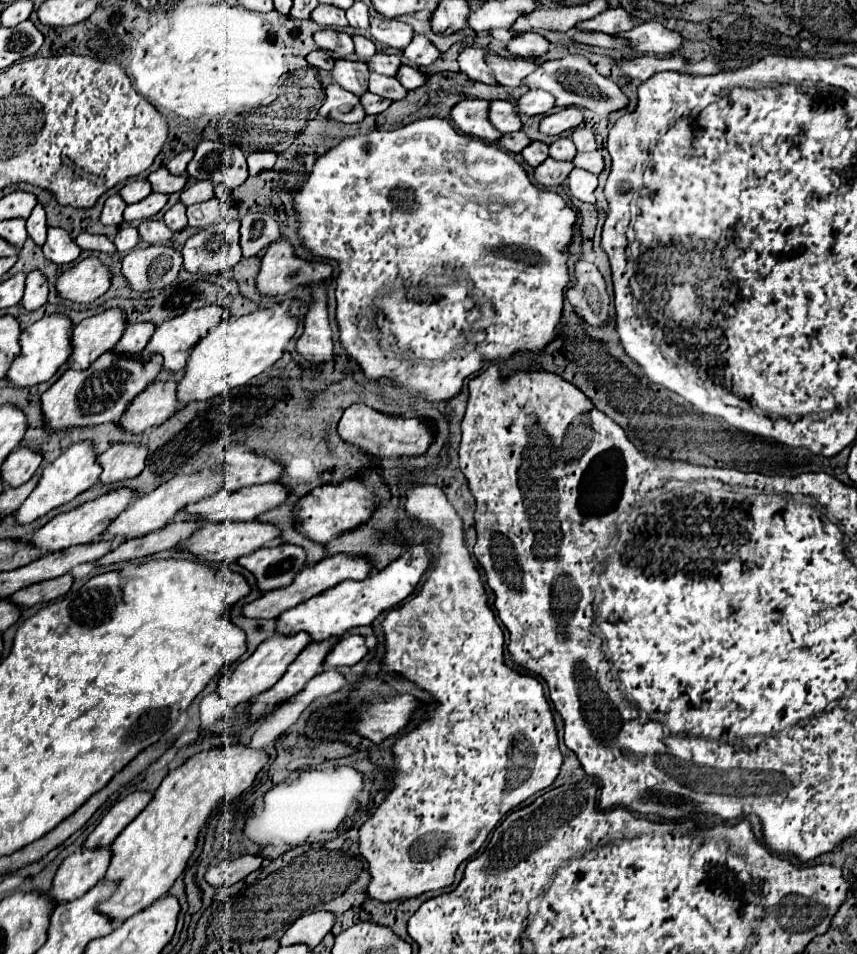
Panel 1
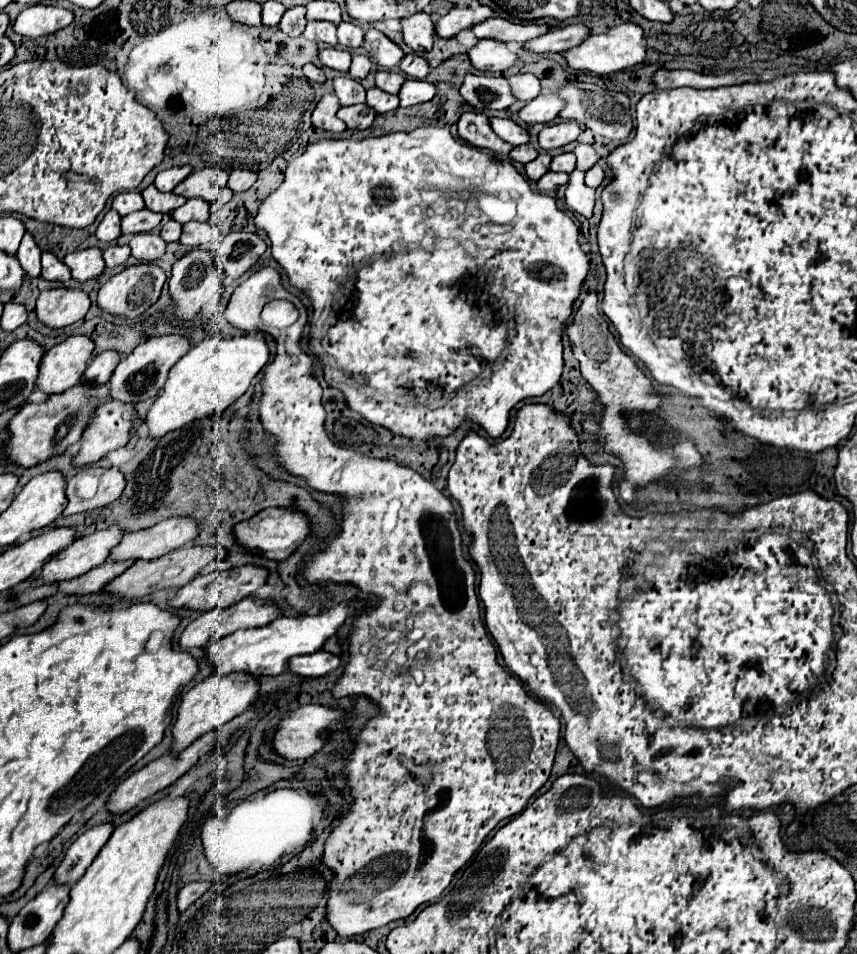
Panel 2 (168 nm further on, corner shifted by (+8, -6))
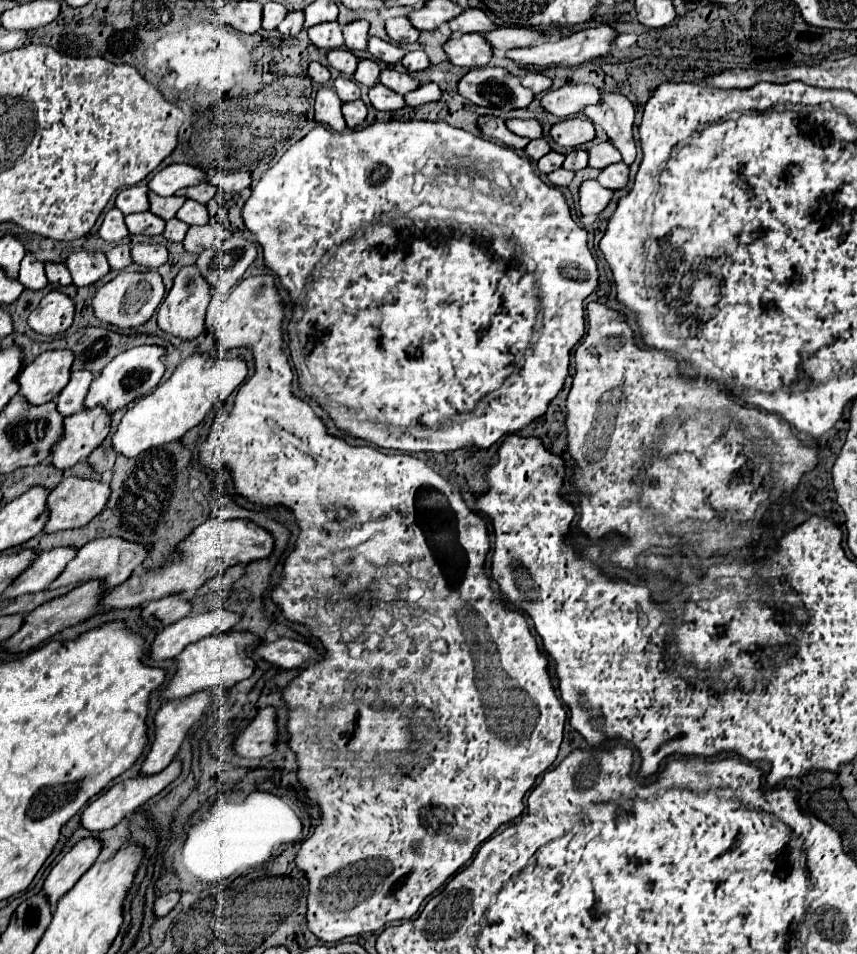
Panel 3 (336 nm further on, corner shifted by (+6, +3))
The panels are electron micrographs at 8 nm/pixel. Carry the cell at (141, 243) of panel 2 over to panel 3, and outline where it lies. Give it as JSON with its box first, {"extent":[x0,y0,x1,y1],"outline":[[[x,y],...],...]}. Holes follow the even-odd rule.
{"extent":[132,244,168,270],"outline":[[[134,244],[132,246],[132,260],[148,270],[156,270],[168,260],[168,250],[162,244]]]}

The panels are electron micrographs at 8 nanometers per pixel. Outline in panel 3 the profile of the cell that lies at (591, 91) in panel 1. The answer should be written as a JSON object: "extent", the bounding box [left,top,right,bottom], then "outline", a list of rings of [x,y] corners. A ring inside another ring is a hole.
{"extent":[584,94,636,166],"outline":[[[606,94],[602,96],[602,104],[588,106],[584,110],[586,118],[590,118],[594,124],[602,126],[608,134],[608,140],[618,148],[622,154],[622,160],[630,166],[636,158],[636,144],[632,138],[634,128],[634,106],[632,102],[622,94]]]}

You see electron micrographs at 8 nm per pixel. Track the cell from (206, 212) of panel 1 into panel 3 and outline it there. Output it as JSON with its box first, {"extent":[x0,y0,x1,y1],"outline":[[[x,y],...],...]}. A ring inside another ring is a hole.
{"extent":[182,224,214,254],"outline":[[[210,224],[208,226],[190,226],[182,244],[184,244],[186,252],[200,254],[202,250],[214,246],[214,228]]]}

